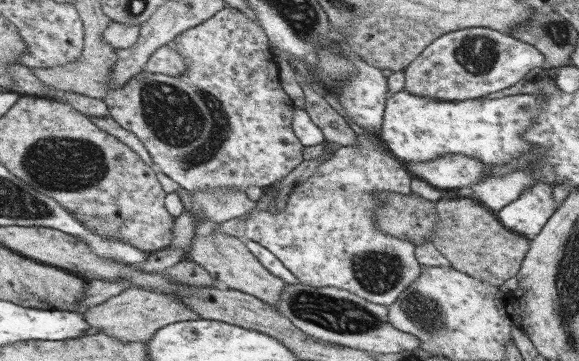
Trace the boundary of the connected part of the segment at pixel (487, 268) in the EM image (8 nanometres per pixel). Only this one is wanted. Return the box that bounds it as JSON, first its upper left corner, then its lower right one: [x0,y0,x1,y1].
[430,196,530,288]

